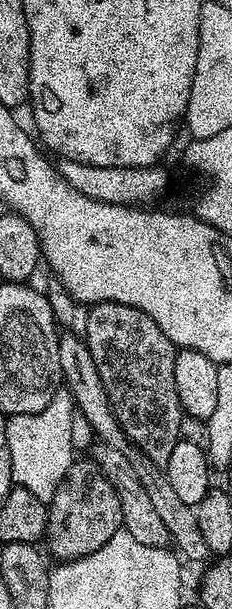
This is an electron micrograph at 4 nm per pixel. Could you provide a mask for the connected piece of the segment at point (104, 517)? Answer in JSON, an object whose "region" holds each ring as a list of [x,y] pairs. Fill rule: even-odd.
{"region":[[[74,461],[47,504],[49,519],[44,538],[49,541],[48,554],[53,554],[57,561],[82,559],[103,549],[103,545],[107,545],[123,527],[119,493],[115,493],[111,481],[107,481],[96,461]]]}

